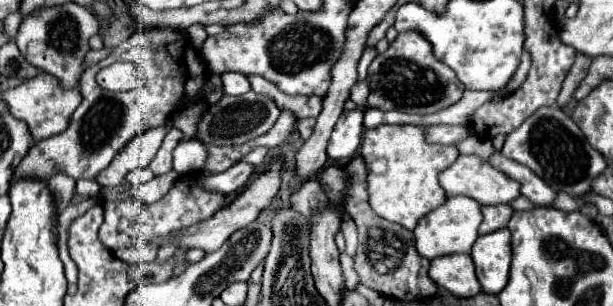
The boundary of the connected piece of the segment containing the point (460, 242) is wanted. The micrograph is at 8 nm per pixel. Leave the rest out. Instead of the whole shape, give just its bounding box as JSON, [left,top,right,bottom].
[413,195,483,259]

